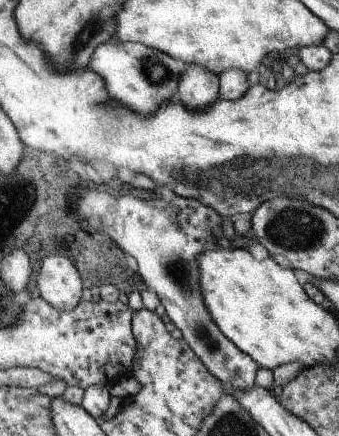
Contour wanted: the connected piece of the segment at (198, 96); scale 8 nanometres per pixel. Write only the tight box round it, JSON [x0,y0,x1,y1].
[178,65,220,108]

